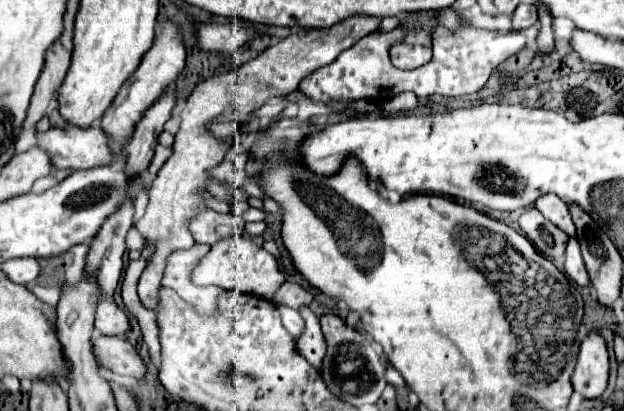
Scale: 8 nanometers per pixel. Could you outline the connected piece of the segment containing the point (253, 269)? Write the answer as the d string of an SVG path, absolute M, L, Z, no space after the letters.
M242 235L228 237L214 243L212 249L200 259L198 267L192 271L194 285L200 285L200 287L216 285L216 287L234 289L248 295L258 295L264 299L270 299L276 293L276 289L282 285L282 281L286 281L286 277L282 271L278 271L276 259L268 251L264 251L262 247L258 247L248 237L242 237Z

